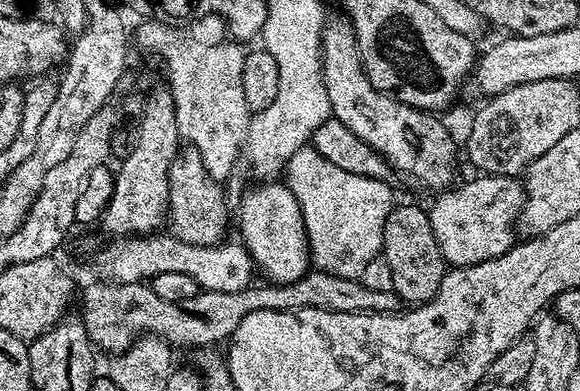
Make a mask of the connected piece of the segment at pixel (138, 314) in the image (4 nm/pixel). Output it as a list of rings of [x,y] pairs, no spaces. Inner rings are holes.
[[[316,269],[308,270],[308,273],[293,284],[273,285],[262,283],[263,285],[250,285],[237,292],[209,292],[202,290],[181,304],[166,302],[165,299],[157,296],[150,284],[139,282],[137,284],[117,284],[115,282],[100,281],[82,290],[80,316],[85,323],[86,333],[89,335],[92,344],[114,355],[129,348],[142,336],[157,336],[168,345],[178,347],[193,347],[192,349],[204,349],[217,345],[217,342],[226,342],[249,314],[261,310],[297,310],[297,309],[317,309],[333,311],[334,313],[398,313],[401,309],[401,302],[394,290],[376,291],[365,287],[362,280],[344,279],[339,275],[329,275],[328,272],[321,272]]]

